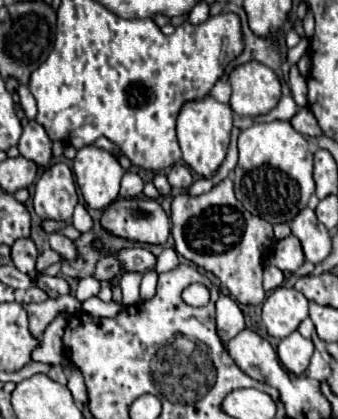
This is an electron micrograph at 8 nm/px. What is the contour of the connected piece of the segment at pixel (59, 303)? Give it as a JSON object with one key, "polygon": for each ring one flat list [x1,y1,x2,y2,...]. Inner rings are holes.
{"polygon":[[68,294,58,298,48,298,45,304,25,304,29,314,29,330,33,338,41,338,45,328,57,318,57,312,81,312,82,303,75,296]]}

